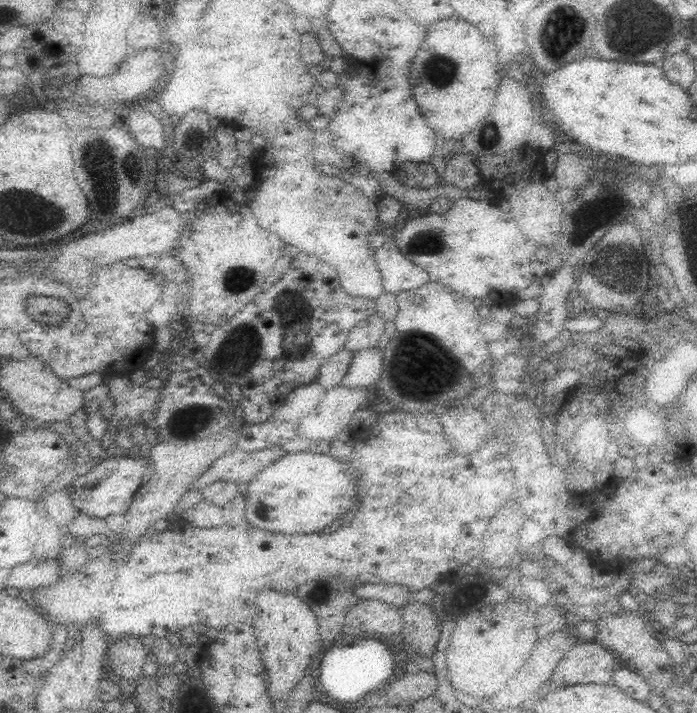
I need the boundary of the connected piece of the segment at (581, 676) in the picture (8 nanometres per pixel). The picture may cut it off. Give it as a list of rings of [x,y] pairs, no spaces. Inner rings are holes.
[[[582,638],[575,644],[553,670],[548,684],[572,686],[572,684],[608,684],[616,662],[614,653],[606,652],[605,647],[600,648],[593,643],[587,643]]]

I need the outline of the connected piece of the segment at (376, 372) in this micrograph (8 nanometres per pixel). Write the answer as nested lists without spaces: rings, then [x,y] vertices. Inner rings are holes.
[[[382,346],[355,351],[340,385],[348,388],[364,386],[375,389],[376,382],[379,380],[382,371]]]

